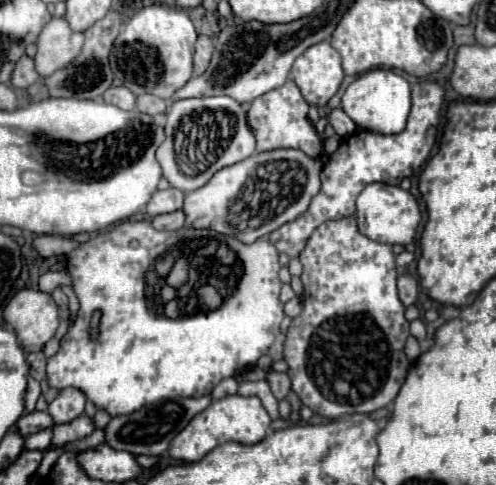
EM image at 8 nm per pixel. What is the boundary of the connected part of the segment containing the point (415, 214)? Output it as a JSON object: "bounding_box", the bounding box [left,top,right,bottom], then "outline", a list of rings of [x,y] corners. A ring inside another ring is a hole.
{"bounding_box":[357,183,421,245],"outline":[[[373,183],[367,185],[357,199],[357,223],[361,233],[365,233],[369,239],[377,243],[409,245],[421,223],[421,209],[417,199],[409,191],[403,191],[401,187],[387,183]]]}

